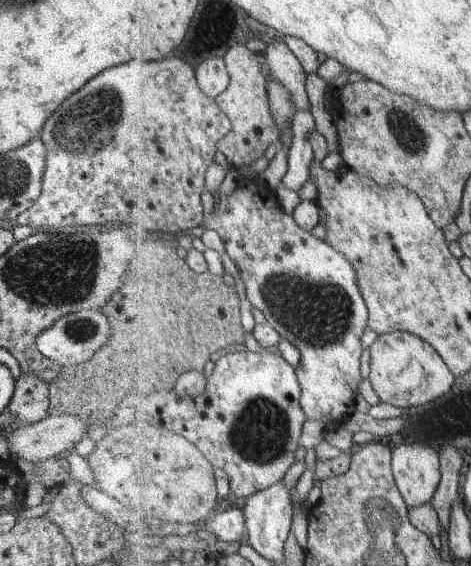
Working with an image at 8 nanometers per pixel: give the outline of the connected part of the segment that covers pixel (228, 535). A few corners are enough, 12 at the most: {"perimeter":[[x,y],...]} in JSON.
{"perimeter":[[243,508],[216,513],[201,526],[227,543],[245,535]]}

